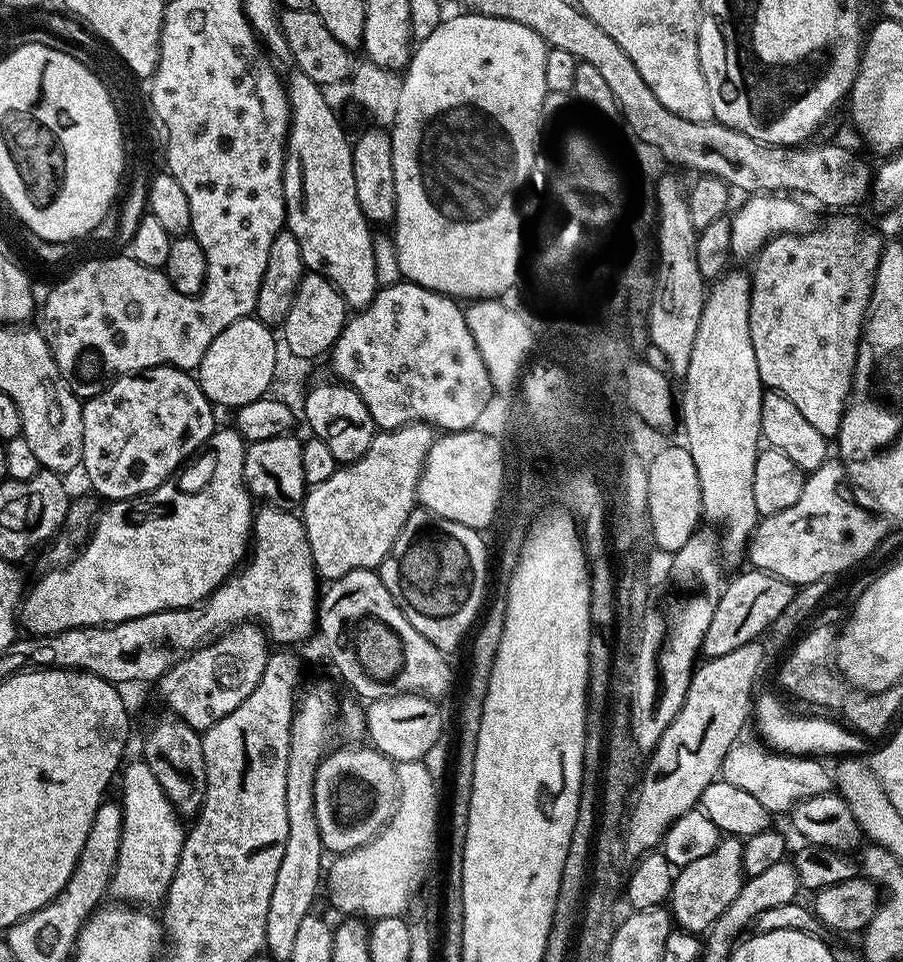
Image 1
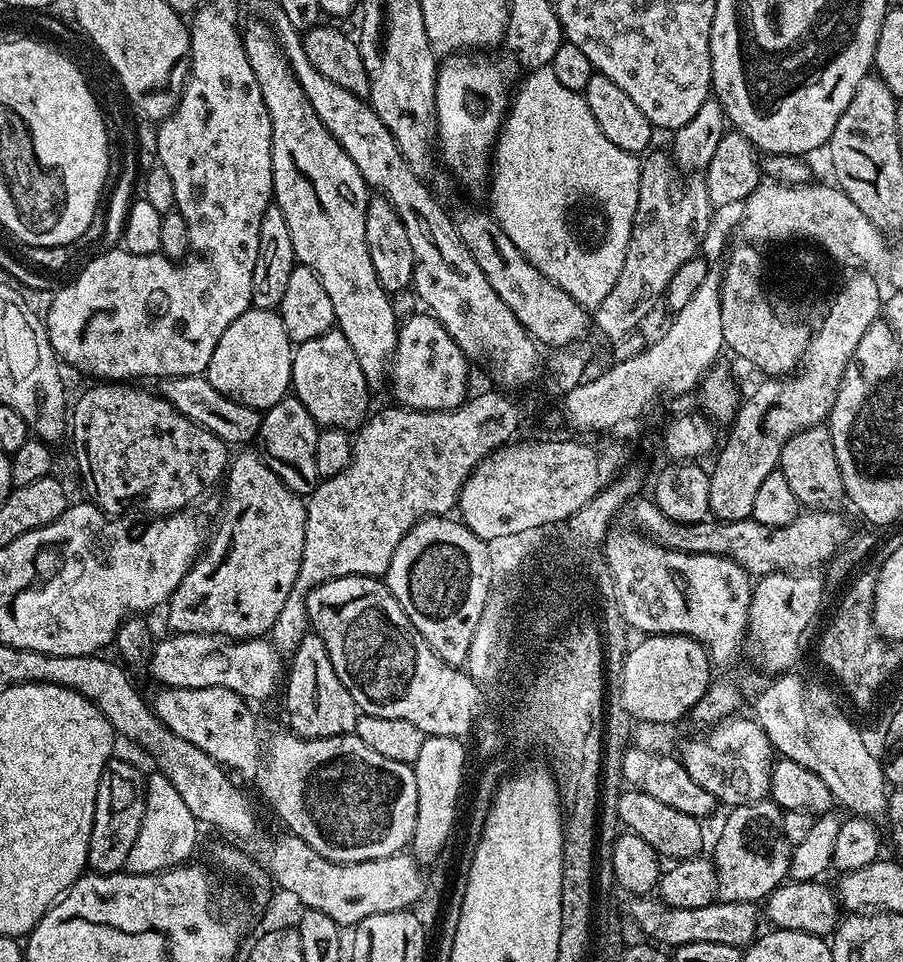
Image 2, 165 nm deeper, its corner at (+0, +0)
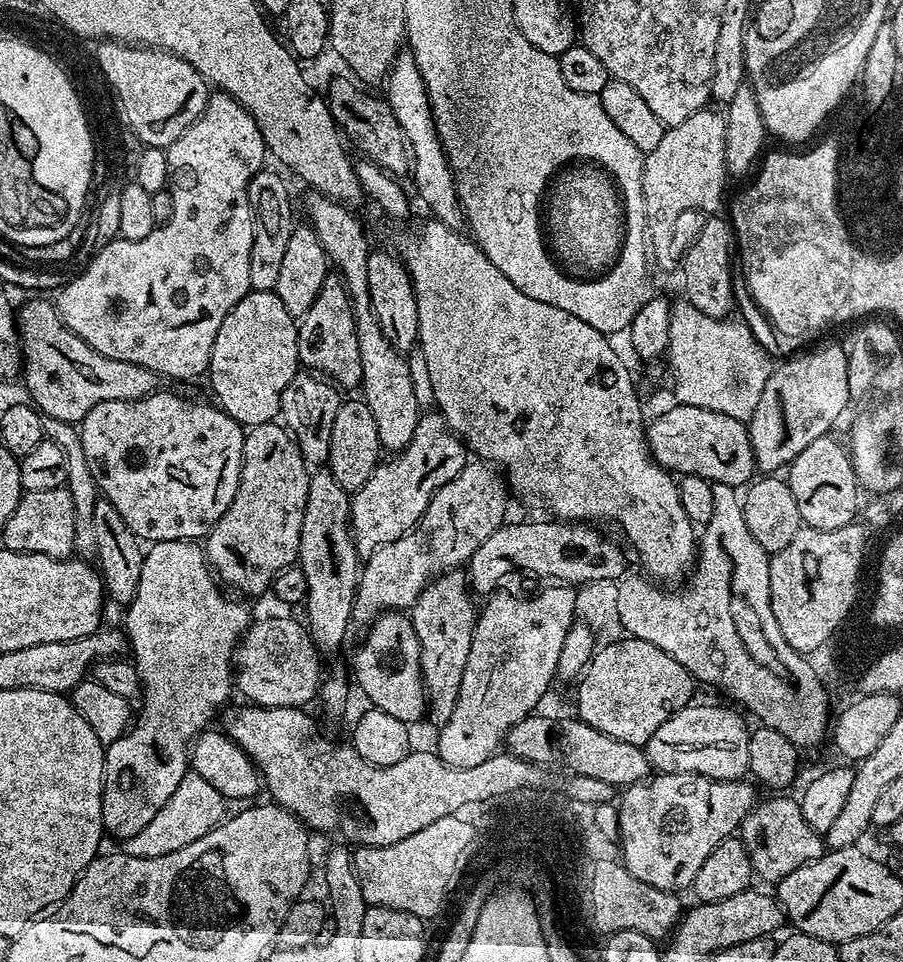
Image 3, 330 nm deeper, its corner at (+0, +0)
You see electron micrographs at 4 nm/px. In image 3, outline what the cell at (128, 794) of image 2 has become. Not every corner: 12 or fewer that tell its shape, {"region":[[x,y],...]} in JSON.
{"region":[[193,541],[144,552],[123,624],[144,705],[104,750],[120,842],[233,695],[247,606]]}

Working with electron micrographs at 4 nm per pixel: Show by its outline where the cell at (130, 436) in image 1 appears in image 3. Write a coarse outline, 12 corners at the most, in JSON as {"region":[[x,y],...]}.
{"region":[[157,390],[78,425],[141,541],[203,541],[245,429]]}

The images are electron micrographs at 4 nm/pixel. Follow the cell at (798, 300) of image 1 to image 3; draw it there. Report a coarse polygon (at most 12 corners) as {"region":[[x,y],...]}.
{"region":[[707,217],[682,256],[687,303],[715,320],[734,308],[734,237]]}

